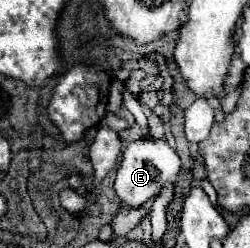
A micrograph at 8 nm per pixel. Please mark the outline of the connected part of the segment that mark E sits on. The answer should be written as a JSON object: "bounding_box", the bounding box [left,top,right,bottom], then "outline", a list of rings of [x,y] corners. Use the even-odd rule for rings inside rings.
{"bounding_box":[115,138,181,208],"outline":[[[139,138],[139,140],[131,142],[127,146],[127,150],[123,152],[123,160],[121,160],[121,166],[117,170],[117,180],[115,180],[115,192],[119,194],[123,204],[127,204],[131,208],[147,206],[161,192],[161,184],[175,182],[179,170],[181,170],[179,156],[165,140]],[[167,150],[169,150],[169,154],[167,154]]]}

